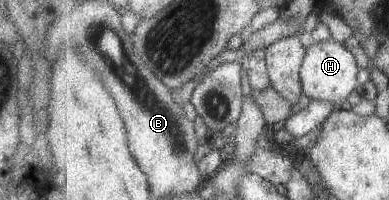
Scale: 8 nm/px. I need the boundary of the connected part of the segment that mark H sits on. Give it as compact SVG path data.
M328 39L308 45L301 71L303 94L310 100L321 100L332 104L344 103L354 90L359 89L358 72L360 69L354 54L336 40Z

